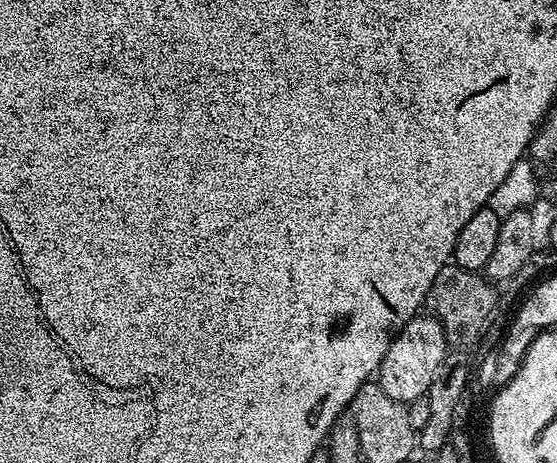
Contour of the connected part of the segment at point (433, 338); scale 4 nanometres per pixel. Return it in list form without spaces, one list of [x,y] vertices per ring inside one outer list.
[[[420,314],[411,319],[395,336],[385,358],[379,363],[377,383],[389,398],[398,404],[409,405],[414,400],[424,399],[429,386],[435,381],[441,362],[447,357],[449,345],[443,326],[430,314]]]

